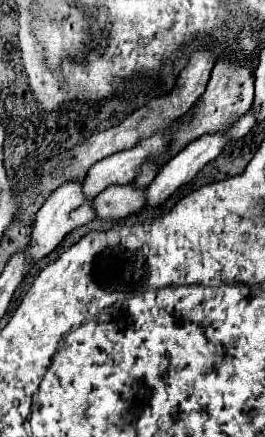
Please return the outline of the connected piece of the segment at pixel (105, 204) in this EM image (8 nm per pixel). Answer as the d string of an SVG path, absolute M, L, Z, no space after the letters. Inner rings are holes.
M111 184L95 198L95 212L99 218L125 218L145 206L145 192L137 184Z

